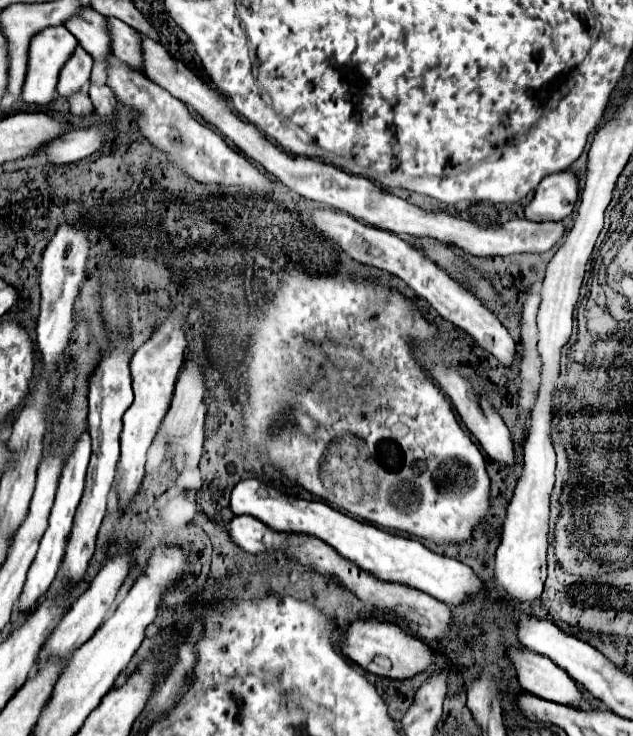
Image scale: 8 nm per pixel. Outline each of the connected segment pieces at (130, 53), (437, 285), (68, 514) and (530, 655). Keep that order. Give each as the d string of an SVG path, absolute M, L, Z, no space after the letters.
M108 17L108 31L112 39L112 55L120 61L142 69L142 53L140 53L140 37L138 31L126 25L116 17Z
M330 209L324 211L328 215L328 223L314 223L316 229L320 229L328 239L338 243L352 259L374 265L378 269L384 269L392 275L398 275L402 281L406 281L420 297L430 301L430 305L450 323L470 333L478 345L482 345L486 351L496 355L504 365L510 365L514 359L514 339L506 331L506 327L496 319L496 315L486 309L470 291L466 291L460 283L456 283L448 273L444 273L436 263L428 261L418 249L414 249L410 243L406 243L396 233L388 233L384 229L376 229L372 225L364 225L356 221L354 217L346 213L332 213Z
M88 429L78 437L78 441L74 443L74 449L72 453L68 455L66 459L66 465L64 465L64 471L62 471L62 479L60 479L60 489L56 493L56 501L54 501L54 507L52 507L52 513L50 513L50 519L48 519L48 529L40 541L40 549L36 553L36 559L28 571L28 579L26 579L26 585L24 585L24 591L20 595L20 609L22 611L30 611L38 597L50 587L50 583L54 581L56 577L56 571L64 559L64 549L66 549L66 541L70 537L70 531L72 531L72 525L74 525L74 515L76 515L76 507L82 499L82 491L84 491L84 485L86 485L86 467L90 463L90 455L92 455L92 437L88 433Z
M508 649L508 657L510 657L512 665L516 667L516 673L518 673L518 679L520 679L520 685L522 685L524 691L528 691L528 693L532 693L536 697L554 701L554 703L568 705L568 707L592 709L586 691L564 669L560 669L552 659L548 659L544 655L536 655L534 651L528 651L528 649L524 649L524 651Z

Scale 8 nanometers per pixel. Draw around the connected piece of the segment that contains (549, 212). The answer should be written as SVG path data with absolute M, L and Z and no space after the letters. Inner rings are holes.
M572 171L554 173L542 179L534 199L524 207L524 219L544 223L566 219L578 197L578 181Z

